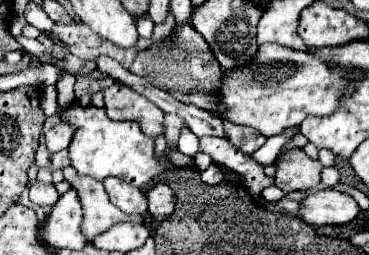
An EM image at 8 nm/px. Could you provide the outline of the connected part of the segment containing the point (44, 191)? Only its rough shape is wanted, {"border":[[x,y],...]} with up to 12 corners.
{"border":[[31,181],[29,199],[53,207],[59,199],[53,183]]}

